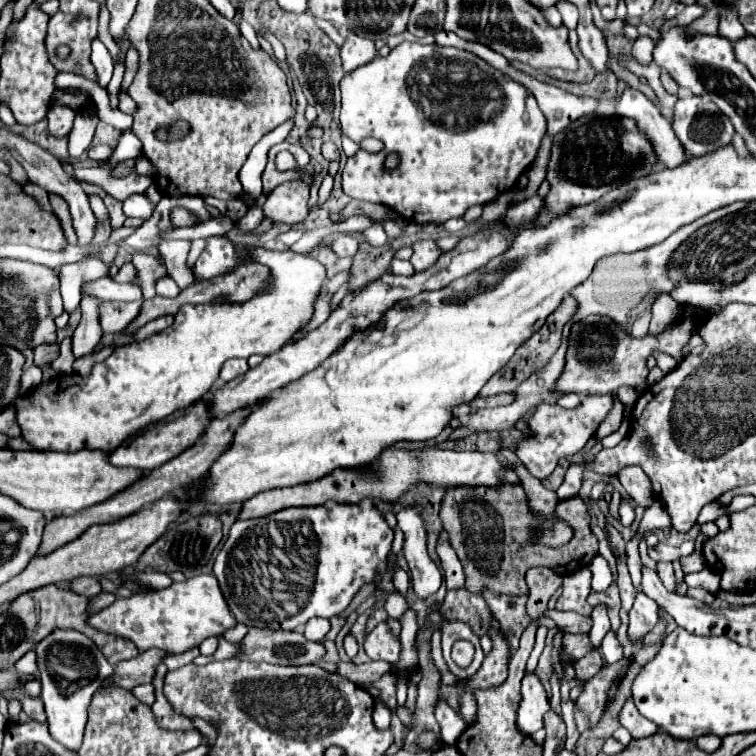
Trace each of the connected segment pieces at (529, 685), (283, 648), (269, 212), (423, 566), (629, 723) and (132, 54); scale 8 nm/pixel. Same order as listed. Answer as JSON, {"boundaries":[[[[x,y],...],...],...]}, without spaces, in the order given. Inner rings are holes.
{"boundaries":[[[[524,675],[522,705],[520,705],[520,717],[518,717],[520,731],[526,731],[526,735],[532,735],[538,729],[542,729],[542,719],[548,711],[550,711],[550,703],[544,691],[544,685],[536,675]]],[[[250,629],[248,635],[240,643],[240,649],[242,653],[238,655],[238,659],[266,661],[266,663],[276,663],[276,665],[312,665],[312,663],[318,663],[326,655],[326,649],[322,643],[308,641],[298,631],[272,631],[272,629]]],[[[300,179],[279,185],[262,205],[264,217],[272,221],[284,221],[288,225],[300,223],[308,213],[308,193],[310,185],[306,185],[306,181]]],[[[408,505],[400,513],[396,513],[396,519],[398,519],[398,527],[406,535],[404,555],[406,555],[410,573],[412,573],[414,593],[416,593],[416,597],[426,599],[426,597],[434,595],[442,585],[442,573],[436,567],[436,563],[430,561],[428,551],[426,551],[426,539],[428,539],[426,519],[412,505]]],[[[632,699],[626,701],[624,709],[620,711],[620,723],[622,723],[622,727],[626,727],[626,729],[632,733],[634,739],[638,739],[638,737],[648,737],[648,735],[654,735],[654,733],[658,731],[658,727],[656,727],[652,721],[644,719],[644,717],[636,711]]],[[[130,49],[126,55],[126,71],[124,71],[124,79],[122,79],[122,91],[128,91],[136,71],[138,71],[138,51]]]]}

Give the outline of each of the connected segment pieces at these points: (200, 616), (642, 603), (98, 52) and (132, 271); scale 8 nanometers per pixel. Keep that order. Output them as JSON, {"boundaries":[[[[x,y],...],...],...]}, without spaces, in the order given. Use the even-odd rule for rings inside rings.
{"boundaries":[[[[196,575],[160,591],[142,591],[126,599],[116,599],[110,607],[88,617],[90,627],[130,639],[140,651],[156,647],[166,653],[182,653],[198,647],[206,637],[224,635],[236,623],[214,575]]],[[[644,593],[636,595],[634,607],[630,611],[630,627],[628,627],[630,639],[644,637],[656,625],[656,621],[658,621],[658,605]]],[[[98,38],[91,43],[90,60],[95,67],[98,85],[106,87],[112,79],[114,63],[108,49]]],[[[124,263],[122,267],[120,267],[120,271],[118,271],[118,275],[114,277],[118,283],[128,283],[128,281],[134,281],[138,277],[138,271],[136,271],[136,267],[132,265],[132,263]]]]}

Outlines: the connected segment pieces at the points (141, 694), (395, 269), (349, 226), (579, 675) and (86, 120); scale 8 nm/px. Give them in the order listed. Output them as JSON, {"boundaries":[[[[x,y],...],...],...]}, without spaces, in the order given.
{"boundaries":[[[[148,683],[148,685],[140,685],[140,687],[134,687],[132,693],[146,705],[152,705],[154,703],[154,687]]],[[[392,259],[390,271],[394,275],[404,275],[404,277],[412,277],[414,275],[414,267],[410,261],[400,261],[400,259]]],[[[353,215],[347,218],[344,222],[337,224],[338,232],[355,232],[364,231],[371,227],[374,221],[367,215]]],[[[592,651],[584,659],[574,661],[574,669],[576,669],[576,679],[590,681],[602,669],[602,657],[600,657],[600,653]]],[[[78,113],[76,115],[74,129],[72,129],[70,141],[68,141],[70,157],[80,157],[88,149],[92,137],[94,137],[96,123],[98,123],[98,117],[96,115],[84,115],[84,113]]]]}

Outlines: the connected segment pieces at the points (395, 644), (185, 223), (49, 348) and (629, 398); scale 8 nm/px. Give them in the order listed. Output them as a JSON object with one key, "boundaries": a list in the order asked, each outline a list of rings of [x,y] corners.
{"boundaries":[[[[386,621],[378,623],[364,641],[364,651],[370,659],[380,659],[380,661],[388,661],[388,663],[398,663],[400,661],[400,651],[402,651],[402,643],[400,637],[392,633],[390,625]]],[[[174,207],[170,221],[174,227],[196,227],[198,223],[202,223],[202,219],[186,207]]],[[[44,343],[44,345],[38,345],[34,349],[34,365],[44,365],[44,363],[50,363],[58,357],[60,349],[58,349],[58,343]]],[[[622,386],[617,391],[618,396],[622,403],[626,406],[634,406],[637,399],[639,398],[639,393],[632,387]]]]}

